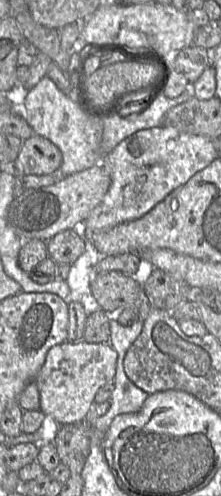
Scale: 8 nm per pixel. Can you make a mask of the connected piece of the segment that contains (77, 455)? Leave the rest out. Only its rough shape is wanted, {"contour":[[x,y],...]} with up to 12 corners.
{"contour":[[87,420],[59,426],[54,446],[81,475],[92,443]]}

